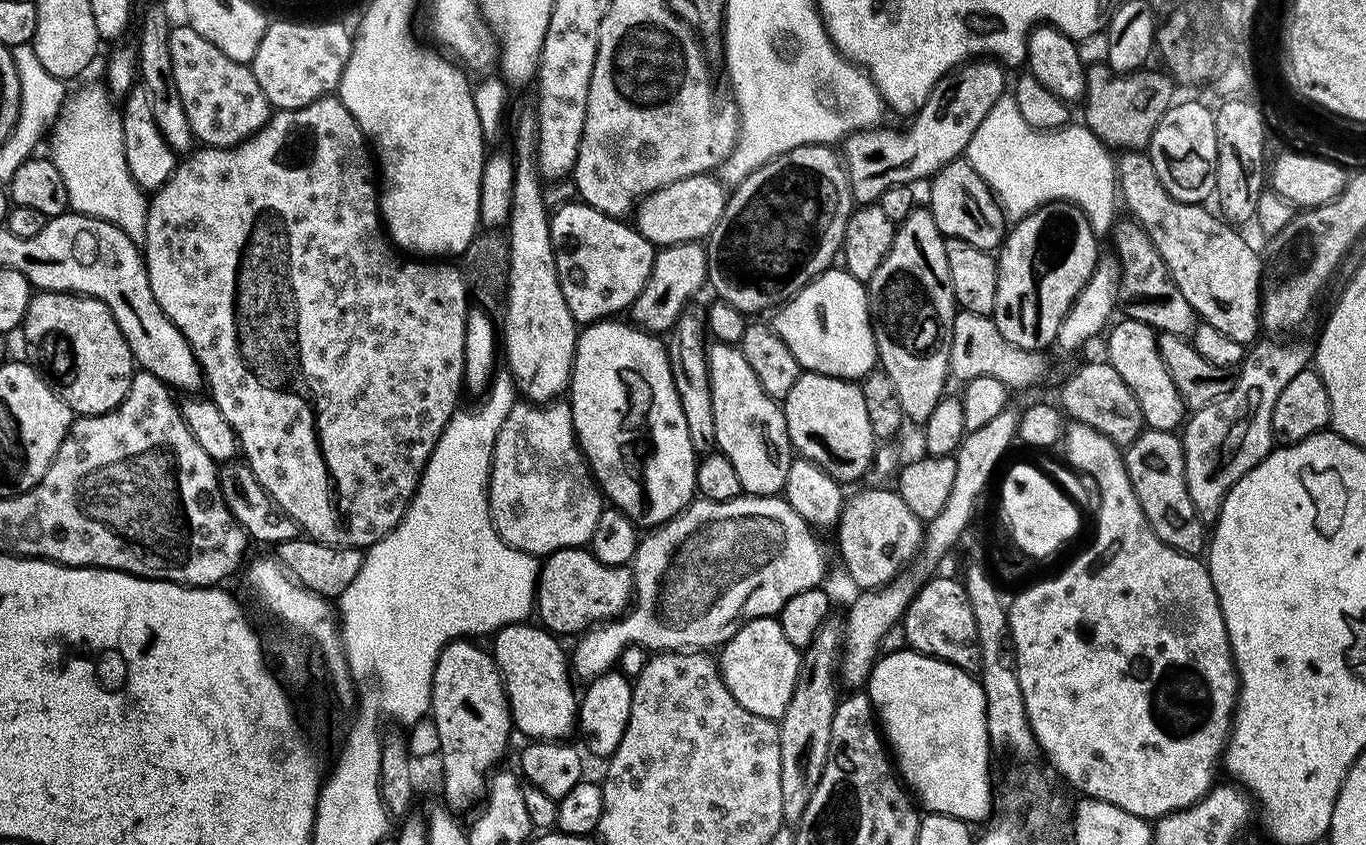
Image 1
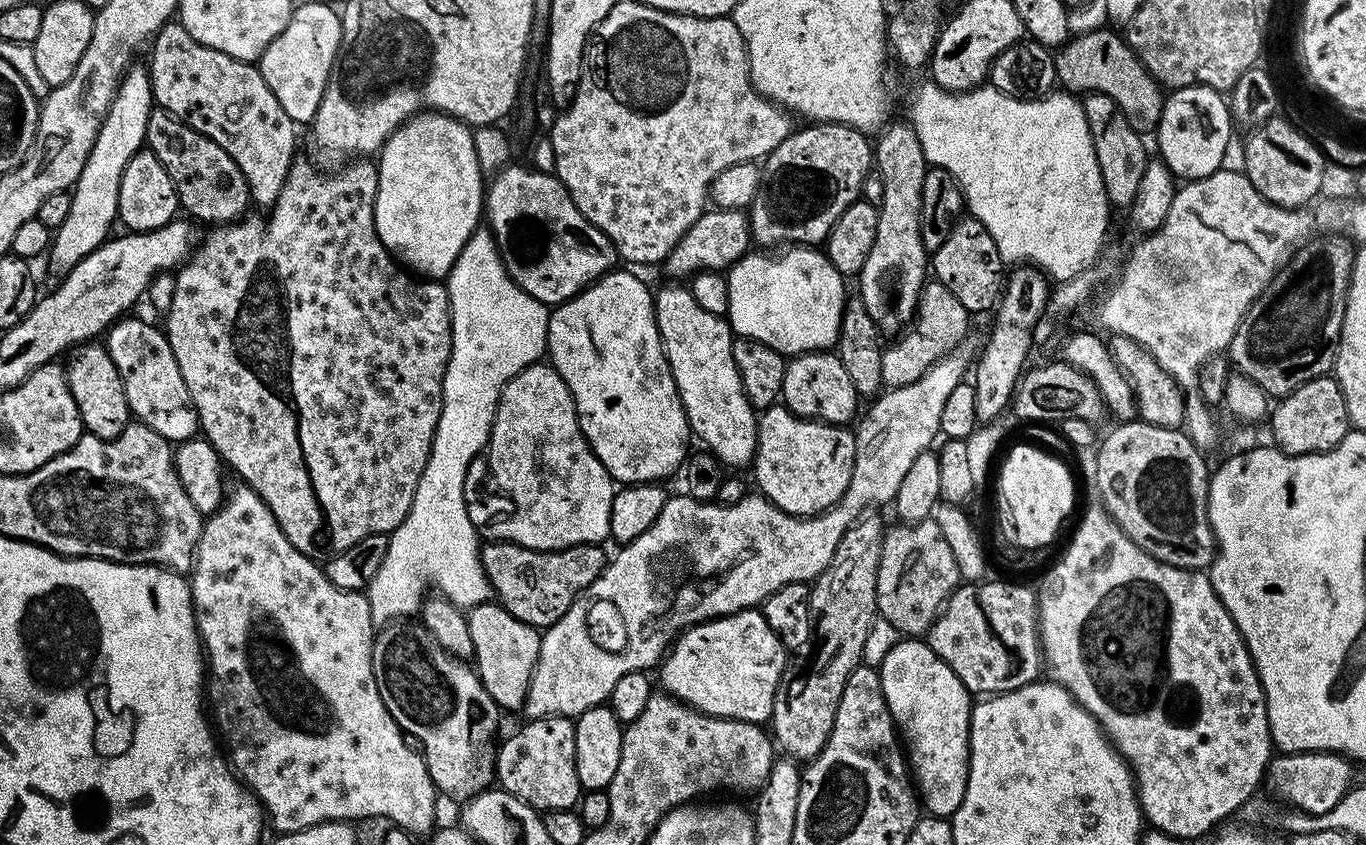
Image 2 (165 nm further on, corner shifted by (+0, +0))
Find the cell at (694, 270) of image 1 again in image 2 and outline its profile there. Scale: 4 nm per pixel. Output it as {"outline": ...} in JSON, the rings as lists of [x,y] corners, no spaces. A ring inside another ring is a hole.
{"outline":[[[712,206],[700,215],[698,222],[694,222],[690,230],[686,230],[678,246],[674,246],[674,250],[670,250],[670,254],[664,259],[662,268],[672,276],[685,278],[693,277],[697,272],[727,270],[736,261],[748,255],[752,243],[752,227],[749,226],[748,217],[741,209]]]}

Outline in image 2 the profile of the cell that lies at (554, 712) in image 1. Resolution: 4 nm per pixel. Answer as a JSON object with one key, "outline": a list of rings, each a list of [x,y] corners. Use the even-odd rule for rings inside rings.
{"outline":[[[496,602],[480,604],[471,609],[466,617],[470,638],[473,640],[472,656],[474,657],[474,667],[482,686],[490,694],[490,698],[494,698],[494,702],[500,709],[523,709],[524,702],[528,698],[528,684],[532,680],[532,672],[536,668],[536,663],[540,657],[541,633],[537,629],[531,628],[526,622],[511,616],[505,608],[500,607],[499,603]]]}

